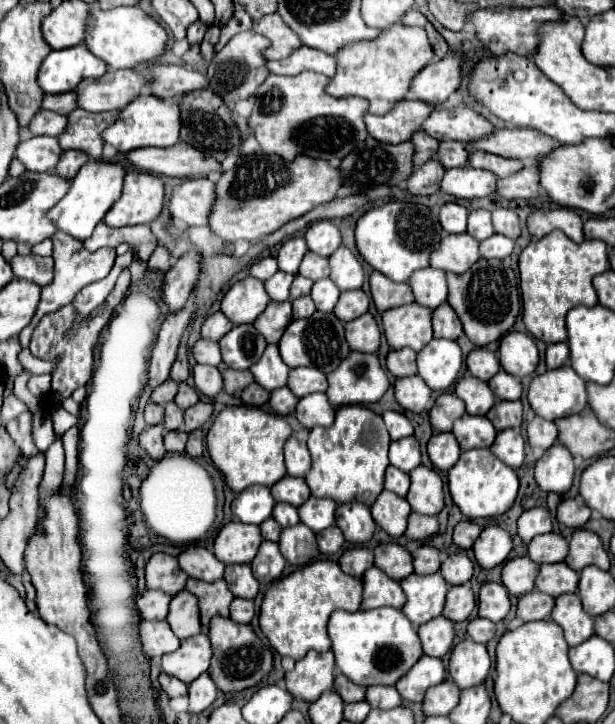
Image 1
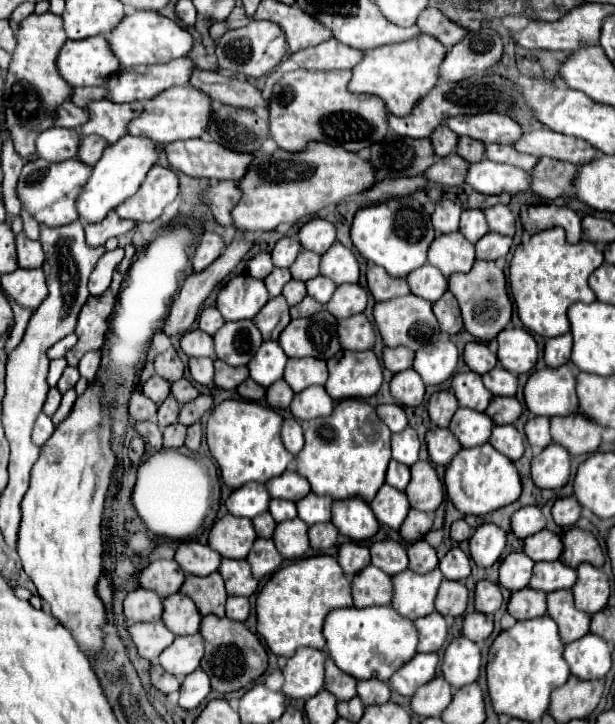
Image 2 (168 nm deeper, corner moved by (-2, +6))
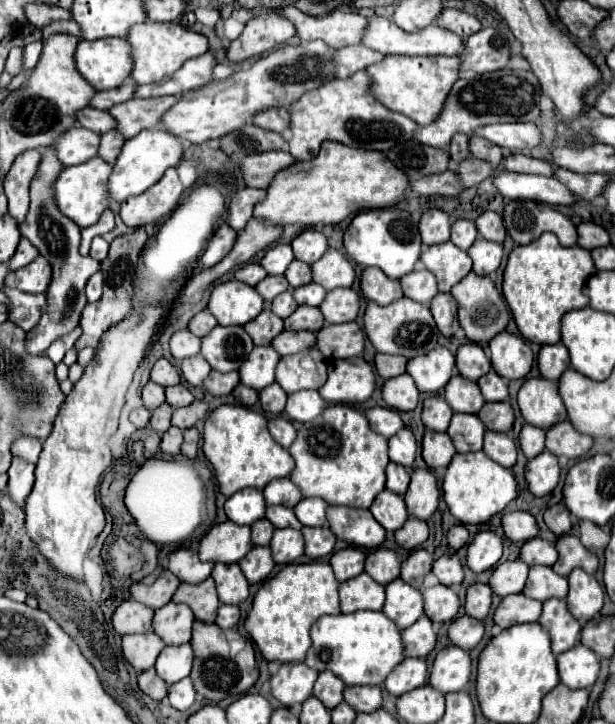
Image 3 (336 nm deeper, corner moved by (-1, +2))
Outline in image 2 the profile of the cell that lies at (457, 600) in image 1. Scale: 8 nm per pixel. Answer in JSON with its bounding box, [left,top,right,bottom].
[436,580,468,616]

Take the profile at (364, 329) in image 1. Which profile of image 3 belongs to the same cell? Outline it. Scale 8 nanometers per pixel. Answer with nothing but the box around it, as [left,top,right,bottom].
[317,322,365,358]

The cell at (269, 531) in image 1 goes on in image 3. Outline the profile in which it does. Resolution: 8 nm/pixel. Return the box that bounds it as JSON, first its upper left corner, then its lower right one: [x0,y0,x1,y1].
[251,518,273,546]

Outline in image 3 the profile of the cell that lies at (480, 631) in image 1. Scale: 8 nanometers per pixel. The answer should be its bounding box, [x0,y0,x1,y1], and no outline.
[449,616,483,650]

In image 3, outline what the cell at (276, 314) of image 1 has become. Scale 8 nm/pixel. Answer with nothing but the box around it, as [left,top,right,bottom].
[245,310,283,346]

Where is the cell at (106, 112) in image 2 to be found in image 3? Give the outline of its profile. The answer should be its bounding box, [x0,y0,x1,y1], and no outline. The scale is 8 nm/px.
[109,96,177,136]

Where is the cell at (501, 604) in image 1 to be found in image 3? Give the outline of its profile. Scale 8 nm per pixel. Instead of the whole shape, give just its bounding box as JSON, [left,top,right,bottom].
[465,584,491,620]

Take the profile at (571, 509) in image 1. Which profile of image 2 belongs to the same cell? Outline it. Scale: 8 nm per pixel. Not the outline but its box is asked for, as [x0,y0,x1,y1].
[552,496,582,528]

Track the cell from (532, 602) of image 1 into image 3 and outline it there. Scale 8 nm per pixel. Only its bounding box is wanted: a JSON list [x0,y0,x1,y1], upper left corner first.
[495,594,541,628]

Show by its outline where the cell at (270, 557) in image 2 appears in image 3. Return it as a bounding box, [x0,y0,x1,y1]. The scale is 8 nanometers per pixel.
[239,546,275,584]

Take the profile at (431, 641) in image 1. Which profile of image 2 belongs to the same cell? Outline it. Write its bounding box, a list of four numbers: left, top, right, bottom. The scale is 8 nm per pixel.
[414,612,448,652]

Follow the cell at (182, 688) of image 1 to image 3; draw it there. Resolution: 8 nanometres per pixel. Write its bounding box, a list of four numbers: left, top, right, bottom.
[139,668,167,700]

